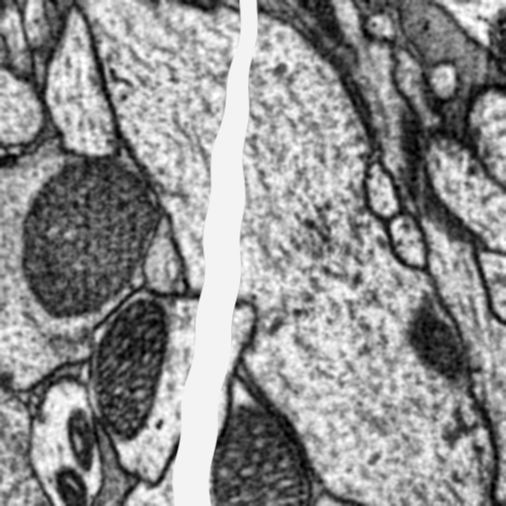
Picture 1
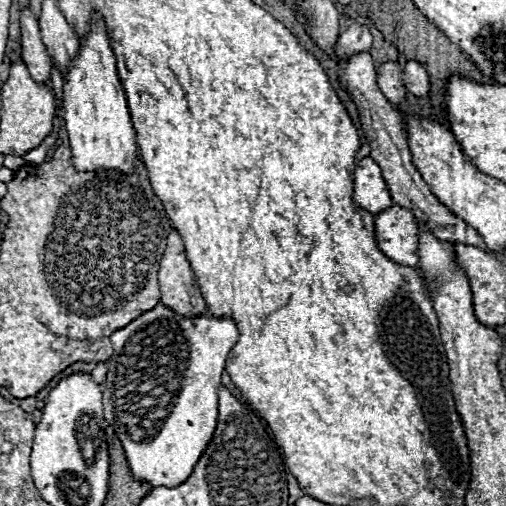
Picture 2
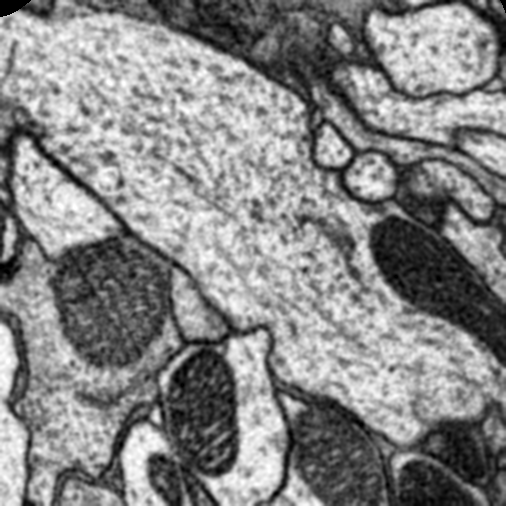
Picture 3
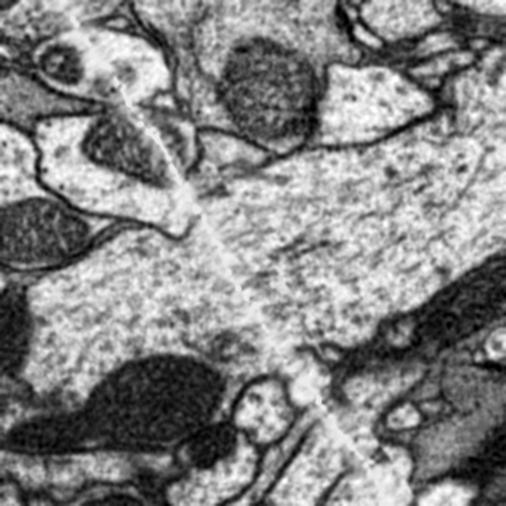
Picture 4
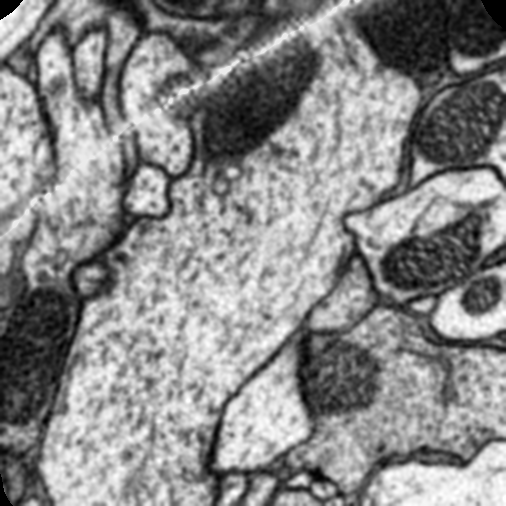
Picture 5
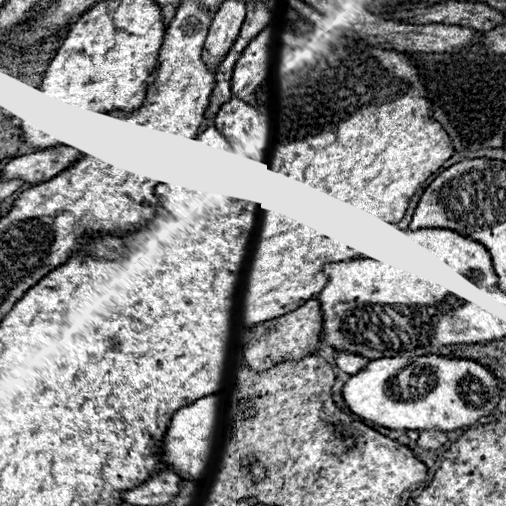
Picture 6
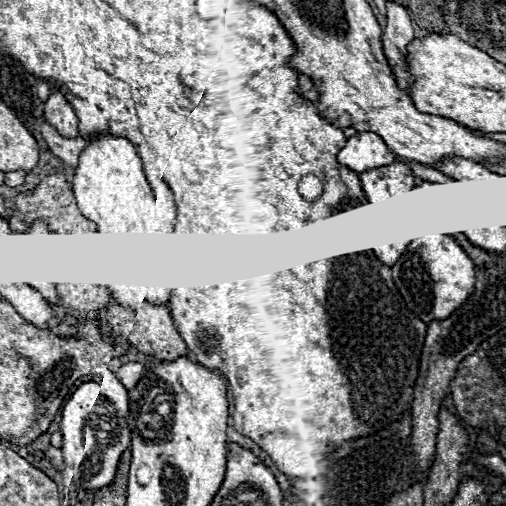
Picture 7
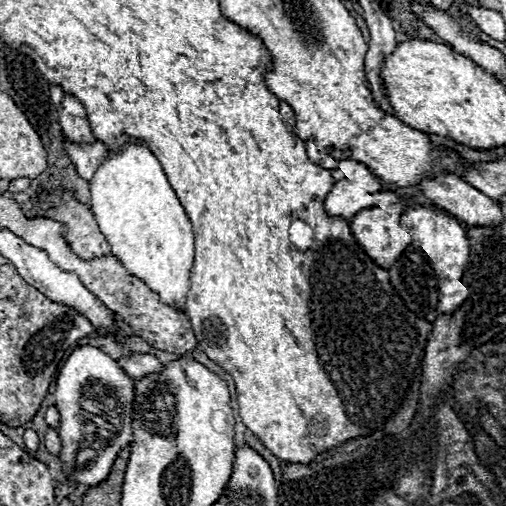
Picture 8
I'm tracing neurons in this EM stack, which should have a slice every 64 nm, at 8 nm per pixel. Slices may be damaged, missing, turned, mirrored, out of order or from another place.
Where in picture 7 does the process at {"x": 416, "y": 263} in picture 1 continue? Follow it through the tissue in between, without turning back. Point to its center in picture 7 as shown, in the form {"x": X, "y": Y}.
{"x": 387, "y": 189}

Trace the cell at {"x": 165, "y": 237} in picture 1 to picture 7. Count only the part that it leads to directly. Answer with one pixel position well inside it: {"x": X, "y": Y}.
{"x": 150, "y": 329}

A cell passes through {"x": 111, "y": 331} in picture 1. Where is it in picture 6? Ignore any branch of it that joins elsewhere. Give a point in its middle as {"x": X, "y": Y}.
{"x": 449, "y": 300}

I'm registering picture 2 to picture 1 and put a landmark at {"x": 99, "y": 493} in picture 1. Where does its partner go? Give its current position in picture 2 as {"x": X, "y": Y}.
{"x": 108, "y": 496}

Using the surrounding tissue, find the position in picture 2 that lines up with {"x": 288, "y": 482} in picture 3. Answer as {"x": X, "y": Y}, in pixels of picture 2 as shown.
{"x": 193, "y": 482}

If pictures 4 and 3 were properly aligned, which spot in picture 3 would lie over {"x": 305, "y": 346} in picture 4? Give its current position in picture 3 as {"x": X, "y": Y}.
{"x": 305, "y": 162}

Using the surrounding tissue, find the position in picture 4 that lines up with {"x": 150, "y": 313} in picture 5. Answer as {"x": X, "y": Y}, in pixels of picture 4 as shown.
{"x": 369, "y": 260}

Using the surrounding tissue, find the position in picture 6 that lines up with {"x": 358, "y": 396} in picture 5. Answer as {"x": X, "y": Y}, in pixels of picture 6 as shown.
{"x": 246, "y": 429}

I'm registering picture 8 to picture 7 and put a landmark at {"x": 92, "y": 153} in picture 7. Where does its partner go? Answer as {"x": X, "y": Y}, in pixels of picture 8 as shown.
{"x": 107, "y": 152}

